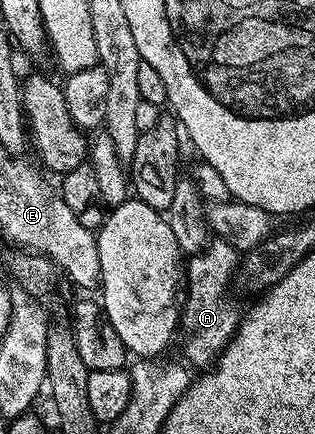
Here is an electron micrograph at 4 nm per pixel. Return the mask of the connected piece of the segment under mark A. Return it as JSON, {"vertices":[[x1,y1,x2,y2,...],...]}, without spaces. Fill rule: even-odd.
{"vertices":[[211,239,204,249,192,256,185,265,185,300,181,305,181,335,183,353,188,366,203,371,214,366,224,347,231,342,241,320,227,288,232,288,241,264,240,250,222,239]]}

